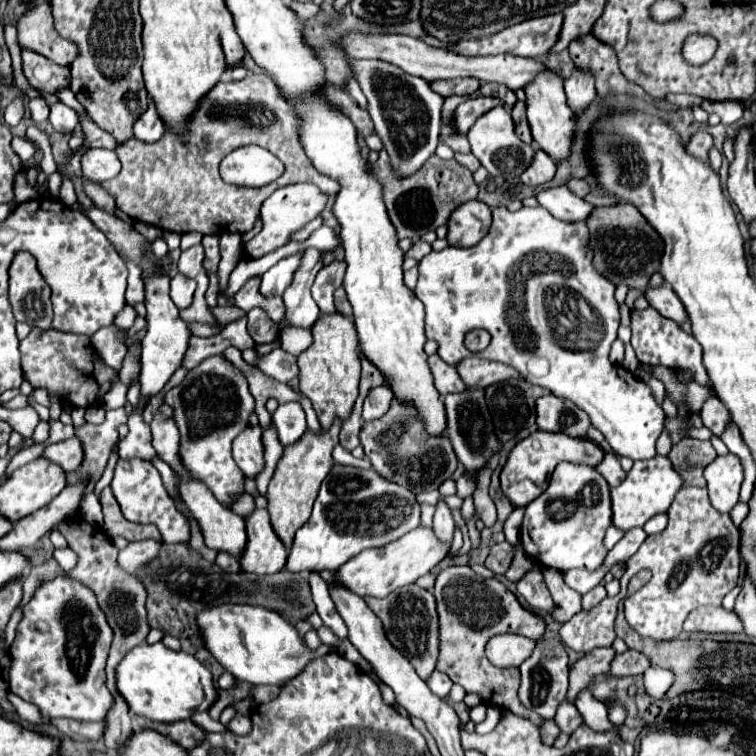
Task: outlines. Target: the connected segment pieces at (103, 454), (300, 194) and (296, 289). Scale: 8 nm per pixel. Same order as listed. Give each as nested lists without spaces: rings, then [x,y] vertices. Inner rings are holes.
[[[117,408],[117,410],[109,410],[107,412],[107,418],[105,418],[103,424],[99,424],[99,426],[85,424],[83,428],[77,430],[77,436],[83,442],[85,460],[83,460],[81,468],[77,468],[75,472],[67,474],[67,482],[69,484],[77,482],[79,476],[89,474],[91,482],[87,486],[87,492],[93,490],[95,482],[101,478],[101,474],[105,470],[105,464],[107,464],[107,458],[111,454],[113,444],[119,440],[117,428],[119,428],[119,424],[125,424],[125,422],[127,422],[125,408]]]
[[[291,184],[291,186],[285,186],[285,188],[277,188],[261,206],[263,228],[257,236],[253,236],[245,244],[245,254],[249,258],[259,258],[259,256],[265,256],[265,254],[277,250],[279,246],[287,244],[289,236],[295,230],[301,230],[315,216],[319,216],[321,210],[325,208],[325,204],[327,204],[327,196],[315,184]]]
[[[309,248],[305,252],[303,264],[297,270],[293,284],[285,290],[283,294],[283,302],[285,302],[285,324],[277,324],[279,326],[279,334],[283,328],[295,326],[295,328],[307,328],[311,330],[313,324],[319,318],[319,308],[311,298],[311,284],[315,280],[315,274],[321,268],[321,254],[315,248]]]

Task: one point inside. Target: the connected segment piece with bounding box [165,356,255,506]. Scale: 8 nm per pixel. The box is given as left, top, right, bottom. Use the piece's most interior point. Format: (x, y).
(212, 405)

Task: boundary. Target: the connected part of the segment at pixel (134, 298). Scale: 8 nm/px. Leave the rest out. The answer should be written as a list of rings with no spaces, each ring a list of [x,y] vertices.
[[[121,256],[128,269],[127,288],[125,292],[125,299],[127,304],[133,305],[136,303],[144,303],[145,292],[143,282],[140,278],[140,268],[129,261],[127,258]]]

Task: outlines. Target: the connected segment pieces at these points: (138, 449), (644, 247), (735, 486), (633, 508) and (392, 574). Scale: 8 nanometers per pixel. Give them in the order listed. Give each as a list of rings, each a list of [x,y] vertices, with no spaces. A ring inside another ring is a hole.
[[[133,382],[133,386],[127,392],[127,400],[131,404],[131,414],[129,414],[129,434],[119,442],[119,456],[121,458],[143,458],[151,460],[155,456],[153,446],[151,446],[151,430],[149,424],[143,420],[143,410],[145,402],[141,402],[141,392],[139,392],[139,382]]]
[[[613,204],[593,208],[587,218],[589,228],[589,248],[593,250],[593,266],[609,282],[625,284],[627,288],[645,290],[649,278],[659,270],[663,256],[663,240],[647,224],[641,212],[633,204]]]
[[[735,454],[717,456],[705,468],[707,488],[711,504],[719,512],[729,512],[739,502],[739,490],[743,482],[743,466]]]
[[[655,456],[651,460],[635,462],[633,468],[629,470],[627,478],[623,480],[623,484],[619,484],[617,488],[611,488],[613,526],[619,528],[621,532],[627,532],[631,528],[641,528],[651,516],[667,512],[667,508],[671,506],[681,484],[683,484],[681,476],[673,470],[669,458],[665,458],[665,456]]]
[[[417,526],[413,532],[405,534],[403,538],[389,542],[381,548],[371,548],[349,562],[345,562],[341,568],[337,568],[337,578],[345,588],[355,592],[357,596],[375,596],[385,598],[397,588],[403,588],[407,584],[413,584],[417,578],[425,576],[433,566],[437,566],[451,550],[451,544],[445,544],[435,538],[431,526]]]

